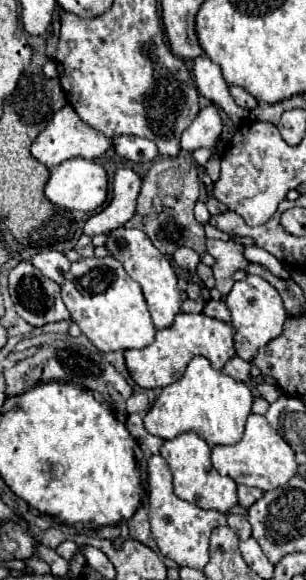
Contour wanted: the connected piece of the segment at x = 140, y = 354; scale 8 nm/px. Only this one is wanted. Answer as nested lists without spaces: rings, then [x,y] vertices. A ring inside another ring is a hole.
[[[180,312],[170,328],[158,330],[154,344],[144,350],[128,350],[126,366],[134,382],[142,388],[164,388],[184,376],[188,362],[194,356],[204,356],[212,362],[216,370],[222,370],[224,364],[236,354],[234,350],[234,326],[228,322],[220,322],[216,318],[208,318],[206,314],[184,314]]]

